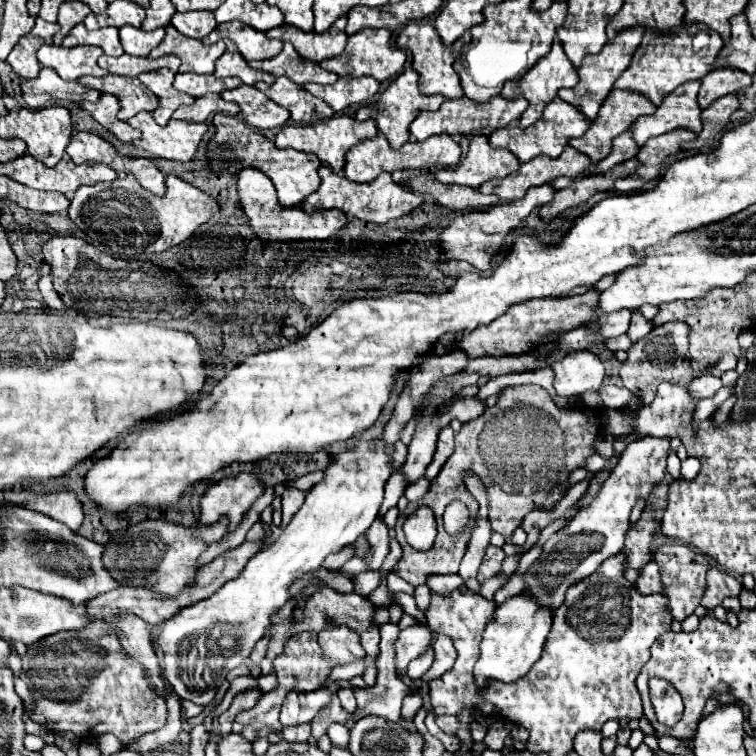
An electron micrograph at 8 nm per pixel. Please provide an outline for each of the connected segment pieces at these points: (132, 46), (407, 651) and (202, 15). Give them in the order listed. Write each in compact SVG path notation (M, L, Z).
M123 26L123 28L119 28L119 36L121 36L123 50L127 54L149 56L149 52L163 40L165 28L157 28L153 32L145 32L145 30L135 28L135 26Z
M415 624L411 628L405 628L399 632L399 638L395 640L395 670L397 676L407 672L407 666L421 650L427 650L433 644L433 632L427 624Z
M205 10L205 12L175 12L175 16L171 18L171 24L185 36L189 38L205 38L209 32L215 30L217 22L213 12Z

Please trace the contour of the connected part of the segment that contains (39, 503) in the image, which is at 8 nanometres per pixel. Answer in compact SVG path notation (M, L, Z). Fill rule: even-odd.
M9 490L5 494L5 502L13 502L13 498L25 498L25 508L37 510L57 522L63 522L73 532L83 524L83 506L73 492L51 492L51 494L35 494L29 490Z

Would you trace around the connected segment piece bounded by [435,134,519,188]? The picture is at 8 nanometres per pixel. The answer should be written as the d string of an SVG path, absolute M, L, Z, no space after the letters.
M475 134L467 156L453 168L435 172L435 178L445 184L463 184L479 188L491 178L505 178L519 168L519 158L509 150L499 150L489 144L489 136Z

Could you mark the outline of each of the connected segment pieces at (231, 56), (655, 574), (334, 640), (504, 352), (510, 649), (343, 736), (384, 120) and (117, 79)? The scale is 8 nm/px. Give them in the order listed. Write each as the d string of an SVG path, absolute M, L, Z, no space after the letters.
M225 40L227 42L227 50L225 54L217 60L217 66L215 66L215 76L217 78L227 78L227 76L237 76L241 78L245 84L255 84L259 80L271 84L275 82L275 76L273 74L267 74L263 70L255 70L251 68L245 58L239 54L237 46L231 42L231 40Z
M649 562L641 568L639 578L635 582L635 588L639 594L653 594L661 592L661 578L659 578L659 566L657 562Z
M347 626L327 628L319 634L319 646L323 656L331 658L337 664L347 664L355 658L363 658L365 650L359 644L359 634Z
M589 290L587 294L581 296L567 296L567 298L533 298L529 302L513 304L509 310L493 320L487 326L477 326L471 332L463 332L455 342L451 342L451 350L461 350L469 358L477 356L513 356L513 354L523 354L527 350L529 342L535 342L537 338L547 336L549 332L553 334L565 334L581 324L587 324L593 312L597 310L597 290Z
M525 592L505 600L497 606L493 620L485 626L483 640L481 640L481 656L475 664L475 684L477 688L487 688L491 682L513 682L525 676L531 666L539 660L545 638L551 630L551 614L537 606L533 598Z
M331 724L327 728L327 736L331 738L331 742L335 746L341 746L341 748L347 748L349 744L349 730L345 730L343 724Z
M407 68L403 70L391 84L389 88L381 94L379 102L377 104L367 104L367 106L361 106L355 114L357 120L367 120L367 118L373 118L377 122L377 128L379 128L379 134L383 134L385 138L389 138L389 144L393 148L397 146L403 146L409 138L409 124L413 122L413 118L417 118L417 114L421 110L439 110L439 106L445 102L445 98L441 98L441 94L433 94L433 96L425 96L419 92L419 74L413 70L413 68Z
M107 74L103 78L81 76L79 80L83 82L83 86L93 86L101 92L115 94L121 100L119 116L123 120L129 120L131 116L135 116L139 112L153 112L159 106L159 98L147 86L143 86L139 78Z

